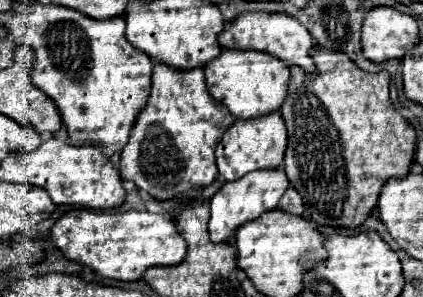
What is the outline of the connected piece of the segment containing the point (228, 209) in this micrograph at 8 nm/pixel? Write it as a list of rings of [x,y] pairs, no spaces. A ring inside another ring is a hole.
[[[255,170],[253,174],[245,174],[241,182],[227,182],[211,200],[211,220],[209,220],[209,234],[213,242],[229,242],[233,240],[235,232],[259,218],[263,212],[275,210],[281,196],[289,188],[289,180],[283,170]]]

